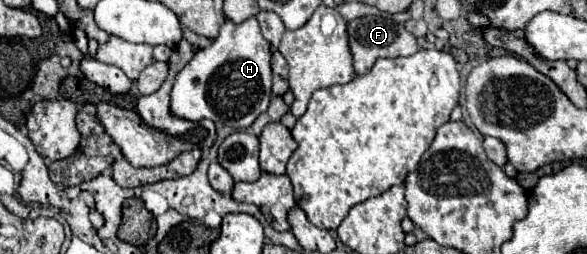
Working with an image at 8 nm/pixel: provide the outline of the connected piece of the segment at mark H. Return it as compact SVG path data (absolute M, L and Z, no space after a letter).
M254 17L238 25L226 21L212 45L196 51L176 75L170 91L170 115L186 121L212 119L232 129L246 129L268 109L270 89L270 43L262 37L258 21Z

